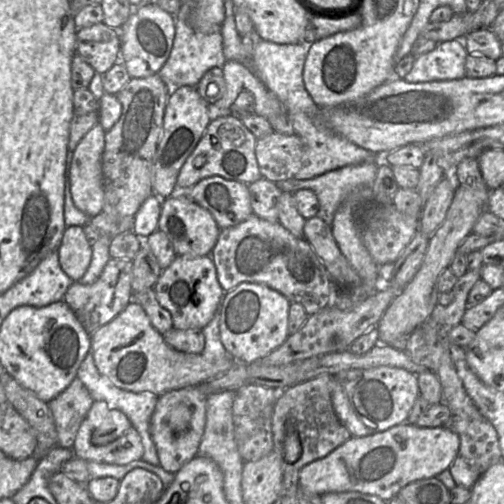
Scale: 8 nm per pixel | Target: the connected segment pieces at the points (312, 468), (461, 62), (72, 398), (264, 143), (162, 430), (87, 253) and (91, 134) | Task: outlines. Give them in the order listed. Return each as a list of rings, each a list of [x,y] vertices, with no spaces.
[[[402,423],[369,436],[351,437],[324,458],[304,466],[299,472],[299,488],[320,496],[330,492],[356,491],[378,496],[388,502],[409,483],[437,477],[449,469],[458,453],[459,444],[459,436],[449,426],[429,428],[409,423]]]
[[[462,40],[438,43],[432,51],[415,58],[412,69],[403,79],[409,83],[461,79],[466,76],[467,54]]]
[[[76,377],[58,396],[48,402],[54,418],[58,446],[72,449],[78,429],[94,399]]]
[[[273,132],[257,139],[255,157],[263,178],[274,183],[294,178],[303,165],[303,143],[297,134]]]
[[[197,386],[170,390],[158,396],[150,420],[150,434],[155,444],[159,465],[167,472],[176,473],[199,452],[206,423],[206,396]]]
[[[66,227],[57,252],[65,274],[74,282],[81,280],[92,259],[92,247],[85,237],[83,227]]]
[[[99,123],[94,125],[77,144],[70,165],[70,192],[74,205],[89,217],[100,214],[104,206],[102,154],[105,133]]]

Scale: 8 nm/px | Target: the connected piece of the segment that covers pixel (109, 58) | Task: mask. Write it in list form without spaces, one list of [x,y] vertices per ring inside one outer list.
[[[104,23],[77,29],[76,54],[104,75],[120,60],[119,31]]]

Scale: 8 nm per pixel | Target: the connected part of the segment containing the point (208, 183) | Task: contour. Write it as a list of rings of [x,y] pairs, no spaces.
[[[212,176],[199,181],[189,189],[180,189],[180,195],[187,196],[207,209],[213,215],[220,229],[236,226],[253,215],[248,184],[242,182]]]

